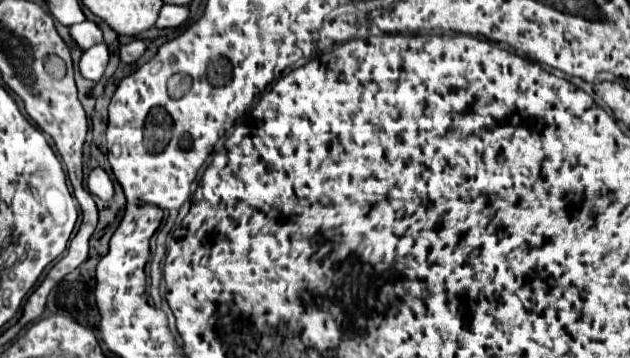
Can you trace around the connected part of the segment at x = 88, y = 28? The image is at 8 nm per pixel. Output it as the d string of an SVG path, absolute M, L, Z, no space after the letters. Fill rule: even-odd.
M88 20L70 26L70 36L82 50L88 50L94 44L102 42L102 30L94 22L88 22Z

